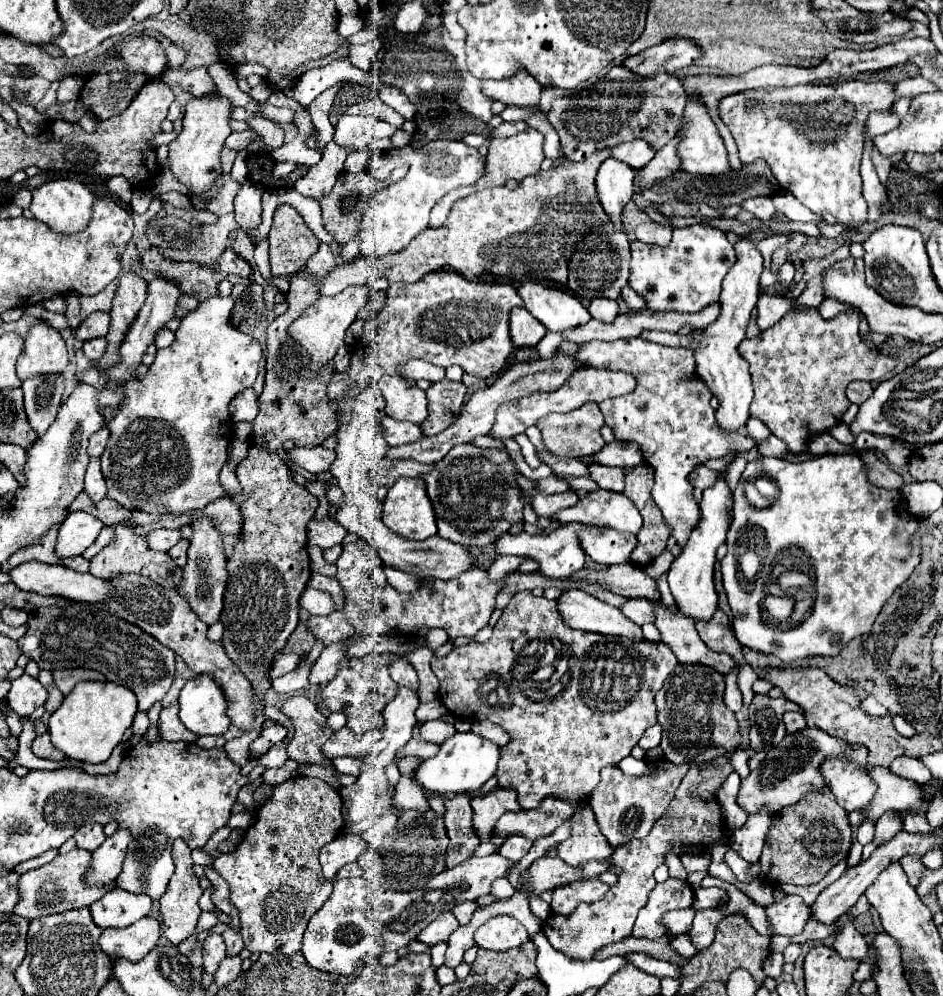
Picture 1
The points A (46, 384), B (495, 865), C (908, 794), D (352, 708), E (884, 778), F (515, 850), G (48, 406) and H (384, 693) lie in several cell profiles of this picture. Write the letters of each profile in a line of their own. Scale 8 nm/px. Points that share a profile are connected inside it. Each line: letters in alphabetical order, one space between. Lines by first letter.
A G
B
C E
D H
F

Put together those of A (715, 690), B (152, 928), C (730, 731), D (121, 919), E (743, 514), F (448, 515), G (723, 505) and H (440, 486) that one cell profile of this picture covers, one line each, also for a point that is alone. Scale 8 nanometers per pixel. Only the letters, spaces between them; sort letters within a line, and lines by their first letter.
A C
B
D
E
F H
G

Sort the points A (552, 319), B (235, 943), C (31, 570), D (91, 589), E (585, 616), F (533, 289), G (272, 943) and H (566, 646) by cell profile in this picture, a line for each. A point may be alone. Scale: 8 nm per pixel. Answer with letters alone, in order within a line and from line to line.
A F
B
C D
E
G
H

